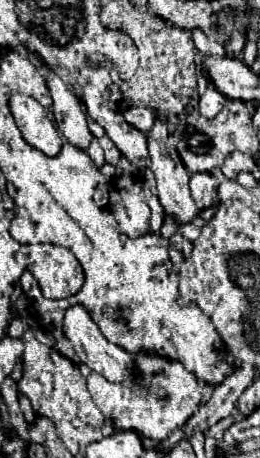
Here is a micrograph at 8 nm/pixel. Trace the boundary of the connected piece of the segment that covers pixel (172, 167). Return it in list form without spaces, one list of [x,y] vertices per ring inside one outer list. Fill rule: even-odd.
[[[156,115],[156,123],[146,131],[146,139],[148,139],[148,153],[150,153],[150,169],[154,173],[156,179],[156,189],[158,189],[158,201],[162,205],[162,209],[176,221],[176,223],[190,223],[196,215],[198,215],[198,207],[190,195],[188,189],[188,179],[190,179],[190,171],[184,167],[184,163],[180,161],[180,157],[174,151],[174,139],[169,135],[168,127],[165,121],[159,119]]]

